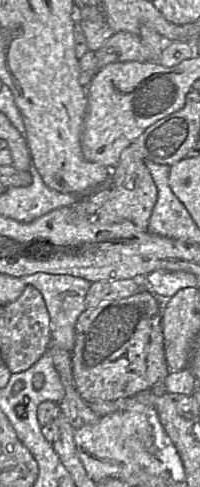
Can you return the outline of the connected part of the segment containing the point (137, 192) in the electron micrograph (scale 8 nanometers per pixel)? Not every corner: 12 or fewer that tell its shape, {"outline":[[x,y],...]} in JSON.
{"outline":[[145,162],[130,164],[94,217],[147,230],[157,187]]}

